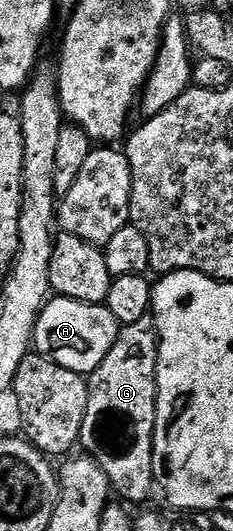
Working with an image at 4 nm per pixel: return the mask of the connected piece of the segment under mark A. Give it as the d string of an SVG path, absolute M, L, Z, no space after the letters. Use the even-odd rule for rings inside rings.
M59 297L49 298L36 322L34 347L39 354L48 356L66 369L87 376L100 367L110 353L121 324L105 304L78 302Z

